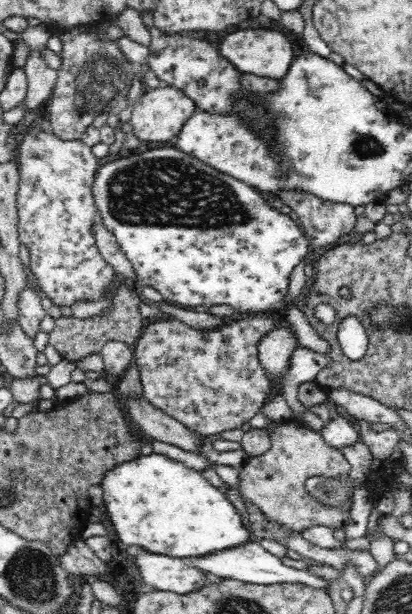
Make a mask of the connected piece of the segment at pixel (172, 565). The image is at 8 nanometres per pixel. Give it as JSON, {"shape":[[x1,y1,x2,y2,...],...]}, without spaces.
{"shape":[[137,546,127,550,135,561,140,580,155,590,186,595,208,585,202,570,188,565,183,558,150,553]]}

